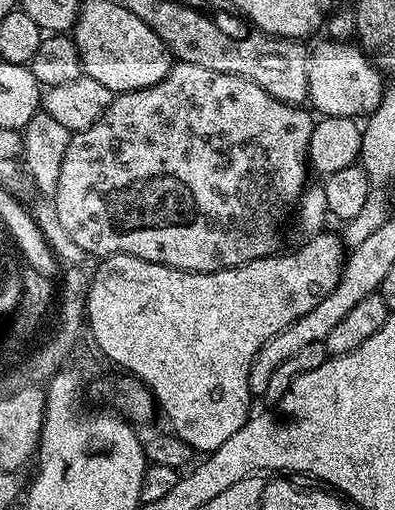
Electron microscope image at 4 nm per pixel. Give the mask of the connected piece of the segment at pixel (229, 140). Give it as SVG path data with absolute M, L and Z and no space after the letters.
M173 63L167 78L162 82L146 86L142 90L113 95L112 102L102 114L102 118L98 118L94 126L71 137L62 159L61 174L58 176L54 197L58 220L82 250L97 258L116 256L121 252L127 256L137 256L146 262L165 264L183 272L217 272L258 258L275 256L281 251L284 223L291 216L293 219L300 198L309 183L308 147L313 123L313 113L307 107L282 102L274 98L274 94L266 94L262 86L238 74L222 74L218 70L206 70L206 66Z

